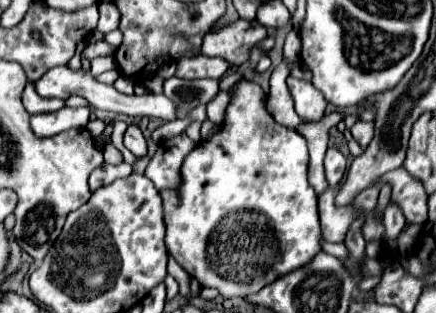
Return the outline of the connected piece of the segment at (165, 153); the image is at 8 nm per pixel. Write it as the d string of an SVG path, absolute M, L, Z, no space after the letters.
M186 134L173 137L165 143L159 143L159 149L155 151L155 155L151 157L145 169L145 175L153 181L157 191L177 187L181 163L187 157L187 153L193 151L195 147L197 143L191 141Z

